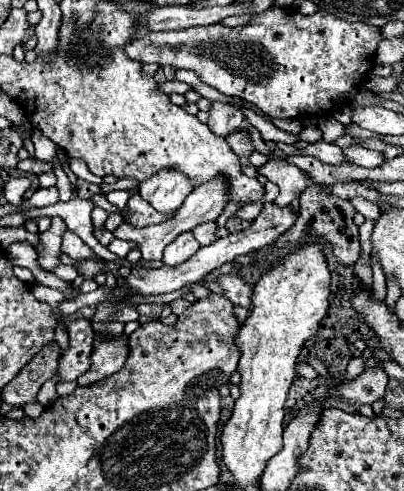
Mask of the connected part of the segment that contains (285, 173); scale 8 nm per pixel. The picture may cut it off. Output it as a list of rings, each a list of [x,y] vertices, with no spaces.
[[[268,161],[264,167],[260,167],[260,173],[268,177],[268,181],[276,183],[280,187],[280,195],[274,201],[280,207],[286,207],[288,203],[292,203],[294,197],[298,197],[302,193],[302,189],[306,189],[306,185],[310,185],[312,181],[306,177],[306,173],[302,173],[298,167],[288,165],[286,161]]]

